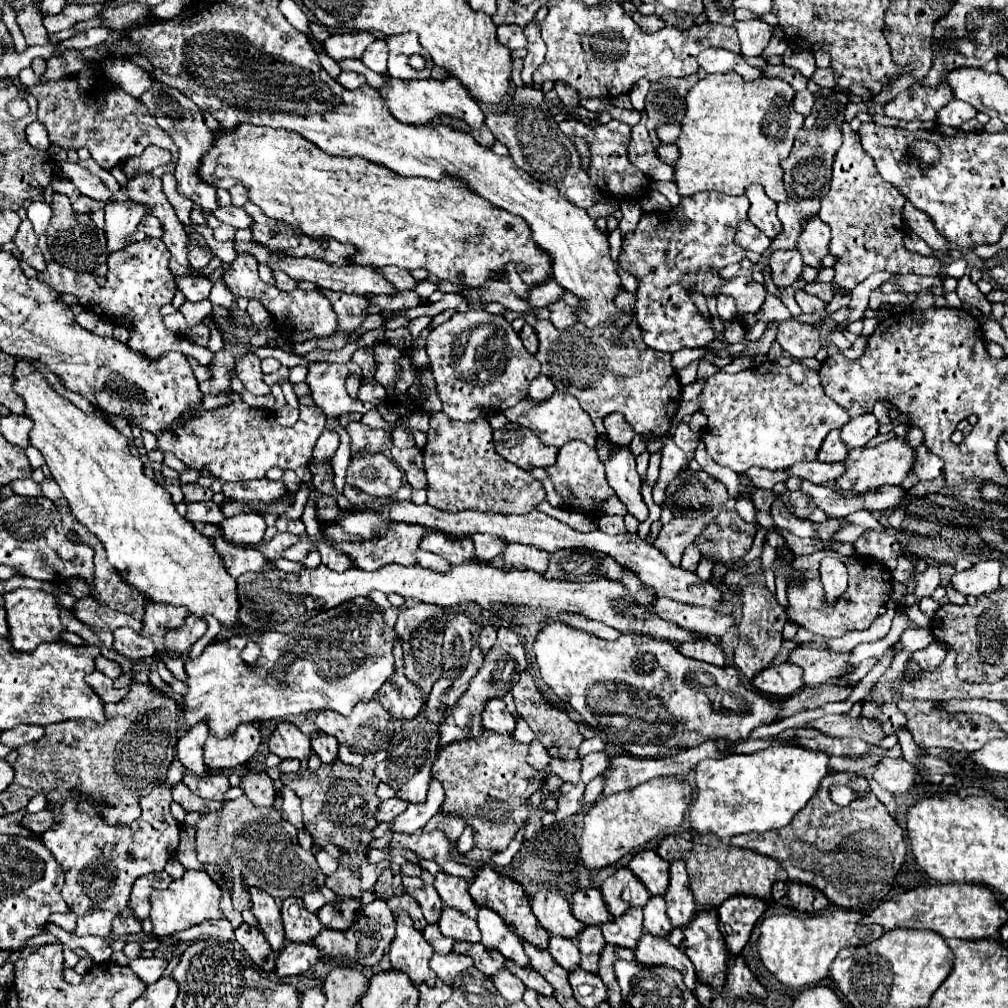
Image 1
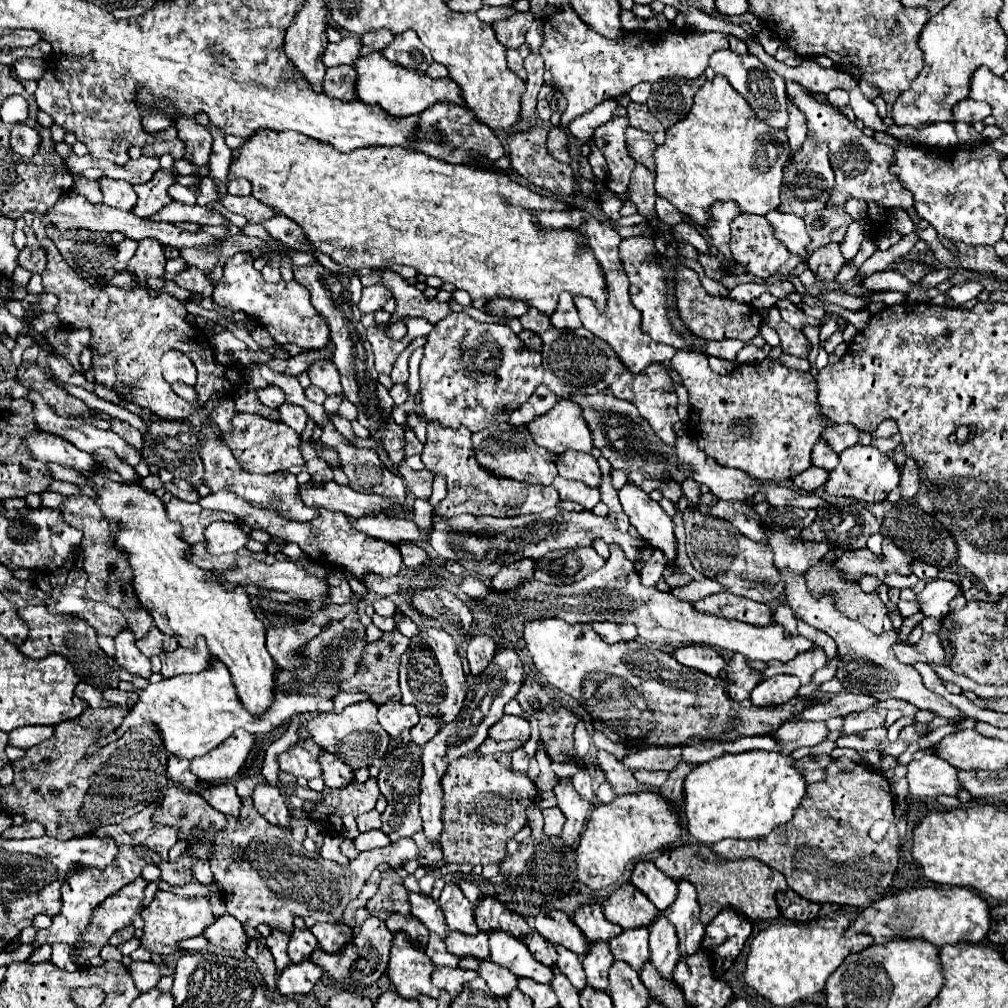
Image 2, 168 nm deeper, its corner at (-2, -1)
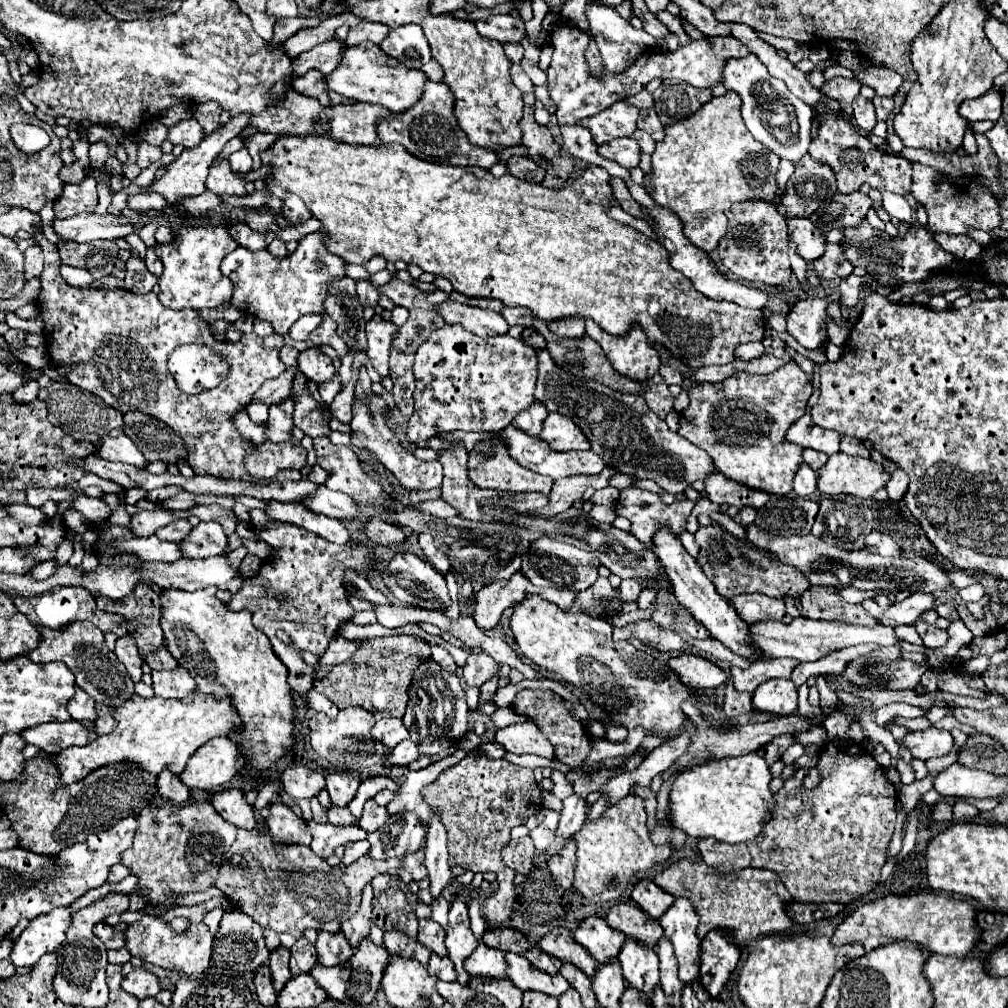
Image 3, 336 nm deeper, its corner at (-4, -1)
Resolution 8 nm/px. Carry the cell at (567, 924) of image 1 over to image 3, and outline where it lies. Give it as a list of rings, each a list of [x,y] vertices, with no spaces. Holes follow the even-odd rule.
[[[552,928],[546,936],[540,938],[540,948],[546,954],[552,954],[560,958],[562,962],[572,962],[576,968],[580,968],[584,974],[594,976],[596,962],[592,962],[592,956],[588,950],[584,950],[574,938],[568,928]]]

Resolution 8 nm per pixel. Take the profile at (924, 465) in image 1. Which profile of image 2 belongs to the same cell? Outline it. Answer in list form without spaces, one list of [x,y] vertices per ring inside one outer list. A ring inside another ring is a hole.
[[[906,460],[904,468],[902,468],[902,478],[900,478],[900,496],[904,500],[912,500],[916,490],[918,490],[918,482],[920,482],[920,470],[914,466],[914,462]]]

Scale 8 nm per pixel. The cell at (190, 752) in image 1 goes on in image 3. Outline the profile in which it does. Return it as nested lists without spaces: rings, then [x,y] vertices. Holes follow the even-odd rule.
[[[162,770],[158,774],[156,786],[158,786],[158,794],[164,796],[166,800],[172,800],[174,804],[182,804],[190,796],[188,786],[184,786],[184,782],[180,782],[180,776],[172,774],[170,770]]]

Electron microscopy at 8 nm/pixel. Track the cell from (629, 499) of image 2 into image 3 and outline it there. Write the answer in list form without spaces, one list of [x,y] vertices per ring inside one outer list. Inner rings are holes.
[[[668,526],[660,528],[654,538],[652,538],[652,552],[660,558],[670,582],[672,582],[672,588],[674,588],[674,594],[676,594],[676,600],[698,620],[702,622],[704,626],[708,626],[708,630],[712,632],[712,636],[716,640],[720,640],[724,646],[728,646],[732,652],[748,658],[748,660],[756,660],[754,652],[748,648],[748,624],[744,620],[738,618],[736,610],[732,610],[732,606],[716,592],[714,584],[704,576],[704,572],[700,570],[700,566],[696,564],[696,560],[686,552],[686,548],[682,546],[680,538],[672,534],[672,530],[668,530]]]

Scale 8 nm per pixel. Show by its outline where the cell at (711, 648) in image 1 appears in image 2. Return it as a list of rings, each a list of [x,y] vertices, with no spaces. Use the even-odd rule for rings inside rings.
[[[680,646],[674,650],[674,658],[694,670],[700,670],[712,678],[718,678],[726,666],[724,658],[710,646]]]

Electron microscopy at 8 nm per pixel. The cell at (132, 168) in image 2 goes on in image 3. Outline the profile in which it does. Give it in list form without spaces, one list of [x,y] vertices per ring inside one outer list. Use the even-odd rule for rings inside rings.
[[[146,142],[138,144],[138,162],[136,164],[142,170],[148,168],[150,164],[154,164],[154,162],[160,162],[160,158],[162,158],[162,148],[160,146],[150,146]]]

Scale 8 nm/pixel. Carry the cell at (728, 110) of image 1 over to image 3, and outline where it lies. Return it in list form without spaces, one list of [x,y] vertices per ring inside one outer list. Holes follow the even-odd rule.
[[[728,90],[724,96],[714,96],[696,114],[676,124],[670,124],[664,130],[666,138],[656,144],[656,152],[652,154],[654,168],[650,176],[650,186],[654,188],[652,198],[660,206],[666,206],[680,216],[684,224],[684,236],[694,246],[698,246],[704,252],[712,252],[728,228],[726,208],[730,210],[730,206],[738,202],[748,202],[748,198],[764,198],[764,202],[772,202],[776,198],[778,194],[776,170],[780,158],[752,138],[752,134],[742,122],[740,96],[732,94],[732,90]]]

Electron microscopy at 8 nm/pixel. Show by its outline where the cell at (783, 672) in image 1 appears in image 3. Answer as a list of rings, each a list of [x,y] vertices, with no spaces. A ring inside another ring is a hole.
[[[774,678],[756,688],[756,692],[752,694],[752,702],[756,710],[788,716],[796,712],[798,688],[794,686],[792,680]]]

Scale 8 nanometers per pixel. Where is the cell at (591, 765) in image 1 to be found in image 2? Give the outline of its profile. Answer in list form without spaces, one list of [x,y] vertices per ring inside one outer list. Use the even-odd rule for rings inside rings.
[[[580,770],[578,774],[572,776],[572,786],[580,794],[580,798],[592,802],[594,800],[594,790],[592,790],[592,778],[588,770]]]

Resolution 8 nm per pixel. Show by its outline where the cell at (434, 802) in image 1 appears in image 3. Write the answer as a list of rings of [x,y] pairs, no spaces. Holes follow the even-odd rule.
[[[360,840],[360,842],[348,842],[348,844],[346,844],[344,858],[342,858],[342,864],[348,866],[348,864],[356,862],[358,858],[366,856],[368,850],[370,850],[370,842],[366,842],[366,840]]]

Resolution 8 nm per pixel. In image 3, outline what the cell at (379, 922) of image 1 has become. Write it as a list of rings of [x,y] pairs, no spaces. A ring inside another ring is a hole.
[[[364,938],[364,942],[360,942],[360,946],[354,950],[354,956],[348,960],[348,964],[344,966],[320,966],[316,964],[312,968],[312,978],[324,988],[324,992],[344,1004],[370,1004],[374,1000],[376,990],[380,988],[380,980],[382,980],[382,972],[384,966],[388,964],[388,952],[384,950],[384,946],[376,946],[370,938]]]

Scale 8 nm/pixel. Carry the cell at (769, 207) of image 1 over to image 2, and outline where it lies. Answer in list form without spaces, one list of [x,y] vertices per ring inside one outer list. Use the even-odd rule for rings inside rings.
[[[772,210],[766,214],[766,218],[770,218],[770,222],[774,224],[774,234],[780,242],[786,244],[786,248],[800,256],[802,260],[808,258],[808,250],[806,246],[810,244],[810,236],[806,232],[806,226],[804,226],[804,220],[794,216],[794,214],[784,214],[784,212],[778,212],[778,210]]]

